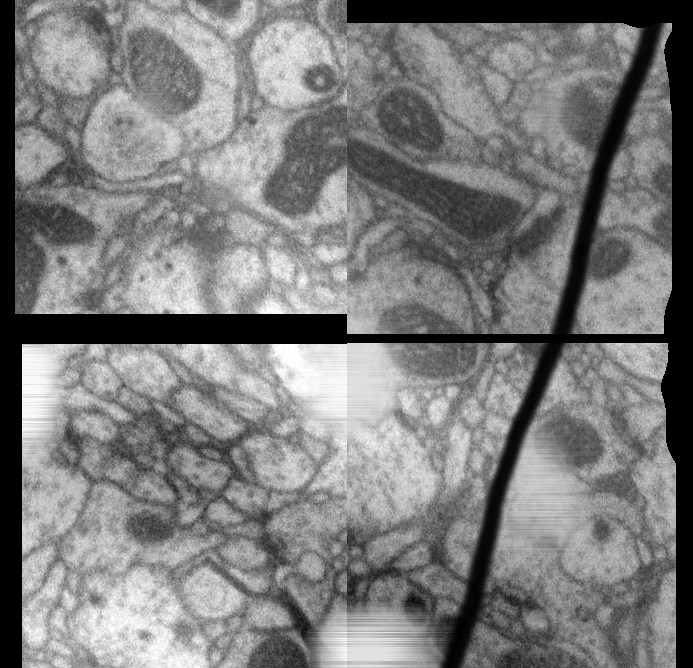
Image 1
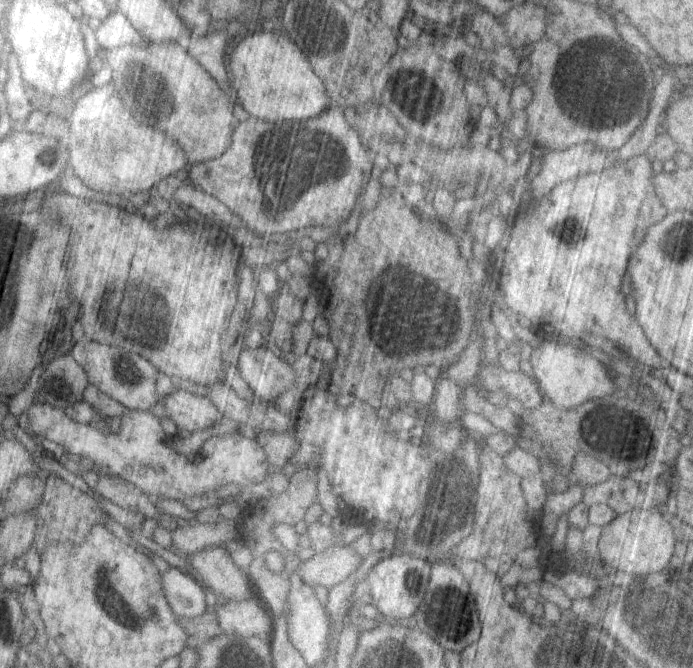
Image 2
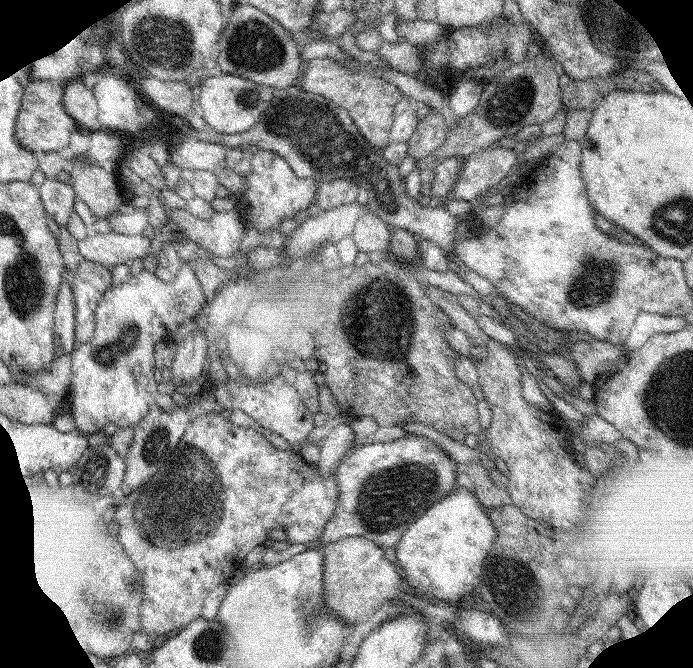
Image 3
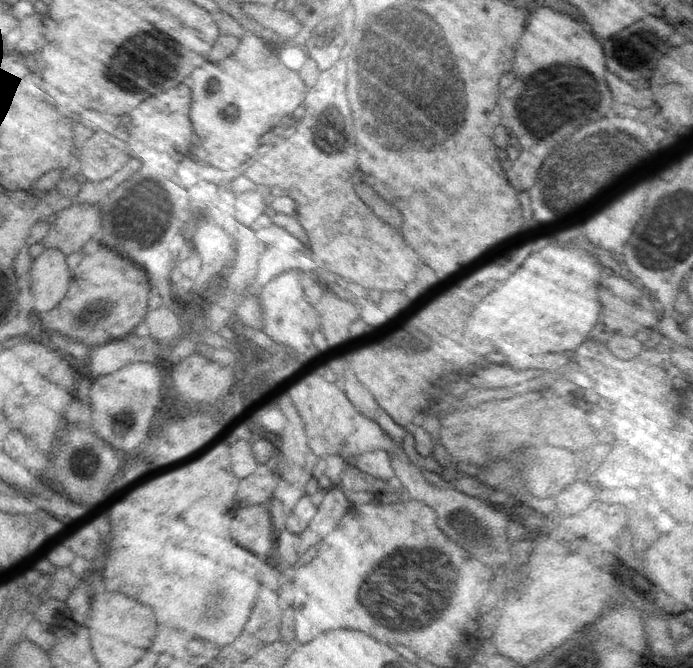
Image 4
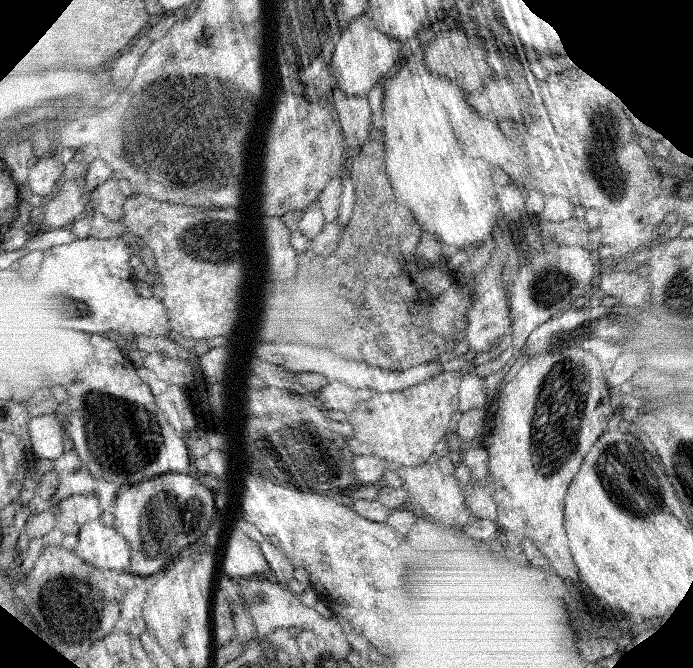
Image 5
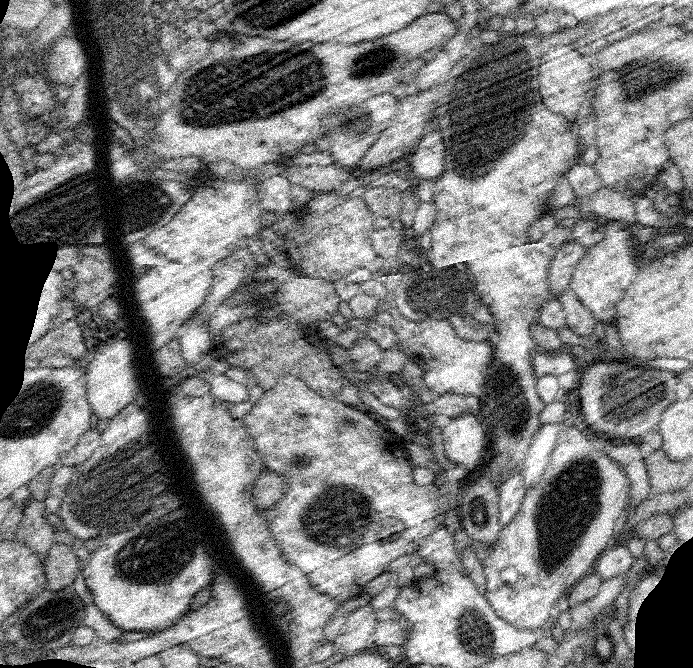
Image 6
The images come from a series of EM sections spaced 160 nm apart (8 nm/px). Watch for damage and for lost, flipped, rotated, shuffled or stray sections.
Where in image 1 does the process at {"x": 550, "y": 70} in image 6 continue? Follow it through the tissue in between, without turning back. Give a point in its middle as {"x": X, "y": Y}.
{"x": 604, "y": 552}

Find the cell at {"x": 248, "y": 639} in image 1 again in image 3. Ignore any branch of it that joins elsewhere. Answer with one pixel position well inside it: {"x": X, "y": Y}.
{"x": 43, "y": 125}

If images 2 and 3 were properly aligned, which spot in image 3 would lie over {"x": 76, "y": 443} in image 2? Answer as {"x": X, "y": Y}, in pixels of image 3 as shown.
{"x": 88, "y": 420}

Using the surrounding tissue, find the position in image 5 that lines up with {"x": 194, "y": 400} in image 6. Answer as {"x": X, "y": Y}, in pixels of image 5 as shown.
{"x": 326, "y": 174}

